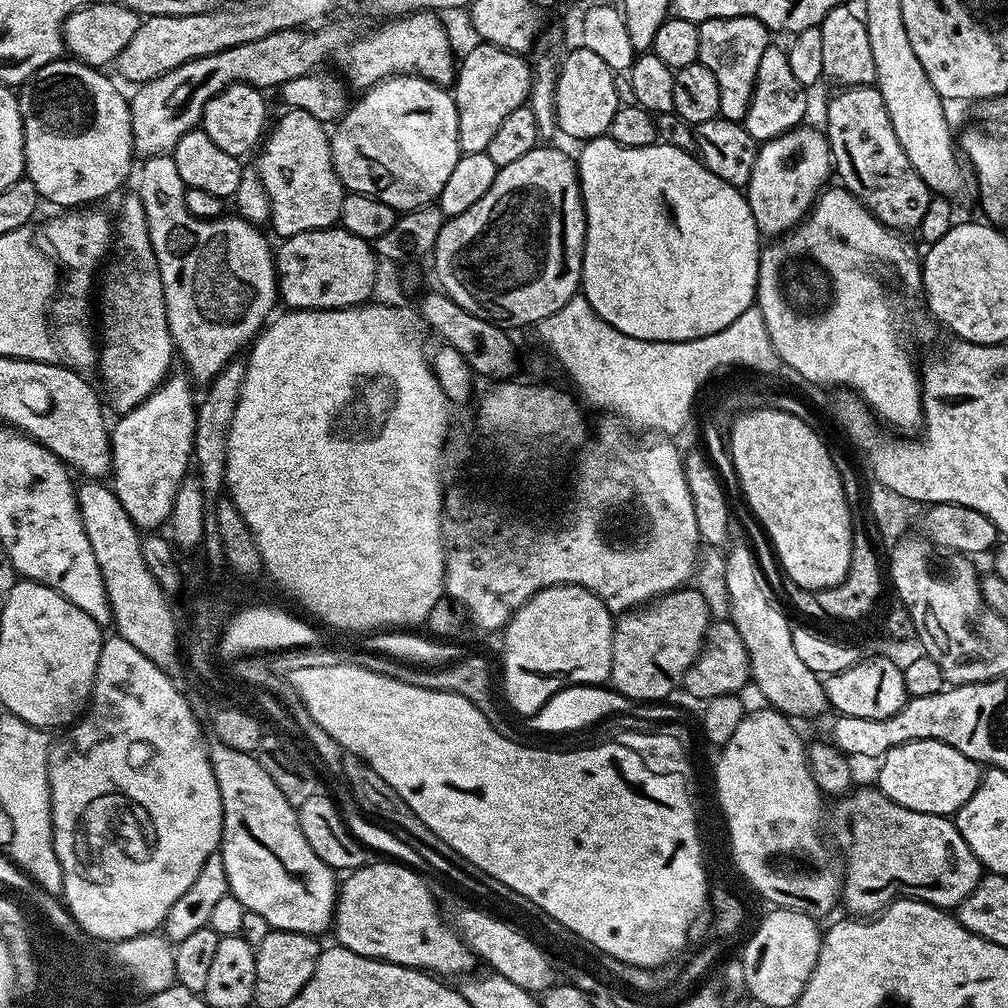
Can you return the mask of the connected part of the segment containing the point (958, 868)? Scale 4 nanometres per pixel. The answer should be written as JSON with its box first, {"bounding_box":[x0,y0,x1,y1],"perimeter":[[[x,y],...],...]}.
{"bounding_box":[830,787,982,918],"perimeter":[[[879,787],[860,788],[849,791],[847,794],[841,795],[835,801],[836,809],[831,809],[830,820],[832,816],[832,824],[836,827],[836,832],[840,835],[840,844],[844,847],[844,856],[842,855],[842,864],[846,871],[842,876],[842,908],[844,904],[845,913],[851,914],[856,918],[871,918],[884,911],[893,900],[901,898],[911,898],[913,900],[924,900],[927,904],[933,904],[935,908],[943,908],[945,910],[955,909],[962,903],[966,897],[976,889],[982,875],[982,865],[979,858],[970,850],[970,846],[966,846],[966,838],[962,838],[962,834],[956,828],[955,823],[947,816],[935,816],[934,814],[926,814],[918,810],[910,810],[906,806],[898,806],[898,802],[894,802],[890,798],[886,798],[886,794],[880,792]]]}

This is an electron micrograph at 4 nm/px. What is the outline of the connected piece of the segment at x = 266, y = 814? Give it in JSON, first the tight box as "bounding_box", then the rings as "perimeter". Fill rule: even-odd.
{"bounding_box":[208,742,338,937],"perimeter":[[[216,742],[209,747],[208,757],[218,782],[218,794],[222,794],[224,829],[218,851],[226,866],[230,895],[242,902],[245,912],[266,918],[275,931],[323,937],[323,932],[327,928],[329,931],[334,924],[338,876],[333,868],[322,862],[322,858],[318,858],[318,854],[314,854],[314,850],[310,850],[310,842],[306,842],[298,826],[296,808],[282,798],[282,790],[274,786],[274,778],[262,770],[253,753],[230,750],[230,746]]]}

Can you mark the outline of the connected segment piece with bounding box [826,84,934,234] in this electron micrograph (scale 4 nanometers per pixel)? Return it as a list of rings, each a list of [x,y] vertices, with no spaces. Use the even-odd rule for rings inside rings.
[[[872,84],[844,86],[837,92],[840,93],[828,104],[826,135],[835,175],[840,175],[839,183],[853,192],[888,228],[901,234],[915,233],[934,196],[926,182],[919,177],[918,170],[910,166],[910,158],[906,158],[906,150],[902,150],[902,142],[898,142],[898,134],[894,134],[894,126],[890,126],[890,114],[886,114],[882,94]]]

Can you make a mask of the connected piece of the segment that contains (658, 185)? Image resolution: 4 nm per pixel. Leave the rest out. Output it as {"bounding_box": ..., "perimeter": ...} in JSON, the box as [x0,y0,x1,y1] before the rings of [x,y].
{"bounding_box":[578,134,762,340],"perimeter":[[[605,134],[593,140],[583,141],[584,148],[578,155],[578,171],[580,173],[580,193],[586,214],[586,238],[584,239],[584,257],[582,258],[582,274],[580,286],[583,296],[594,306],[594,310],[610,326],[622,330],[622,334],[642,338],[643,340],[693,340],[721,332],[734,318],[742,314],[742,310],[753,307],[756,298],[756,279],[760,269],[760,253],[762,251],[762,234],[754,222],[754,214],[748,205],[748,197],[741,189],[730,182],[722,182],[718,174],[714,174],[691,151],[679,148],[676,144],[657,142],[650,146],[622,146]]]}

